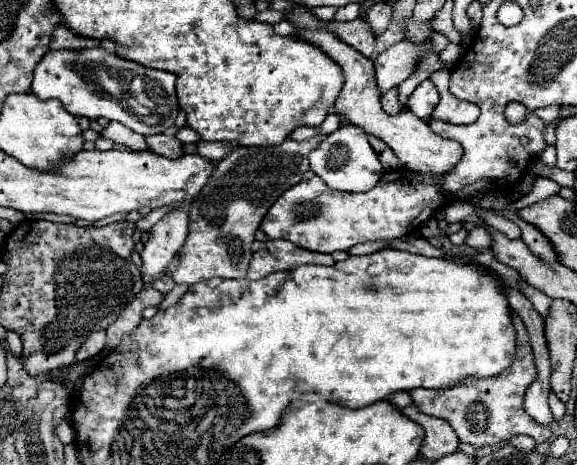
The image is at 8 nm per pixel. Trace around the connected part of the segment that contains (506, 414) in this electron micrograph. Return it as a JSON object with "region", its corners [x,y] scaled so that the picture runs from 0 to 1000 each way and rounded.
{"region":[[[891,667],[884,671],[884,684],[894,705],[894,766],[884,791],[877,791],[870,804],[839,813],[839,817],[808,813],[804,822],[794,822],[790,830],[766,834],[766,839],[711,839],[718,873],[724,873],[735,890],[773,903],[787,920],[797,951],[811,951],[825,963],[870,955],[877,951],[877,942],[894,938],[894,933],[922,938],[929,955],[946,951],[957,938],[950,916],[932,916],[932,908],[925,908],[908,880],[910,843],[925,819],[931,794],[919,727],[912,718],[905,684],[898,684]]]}

